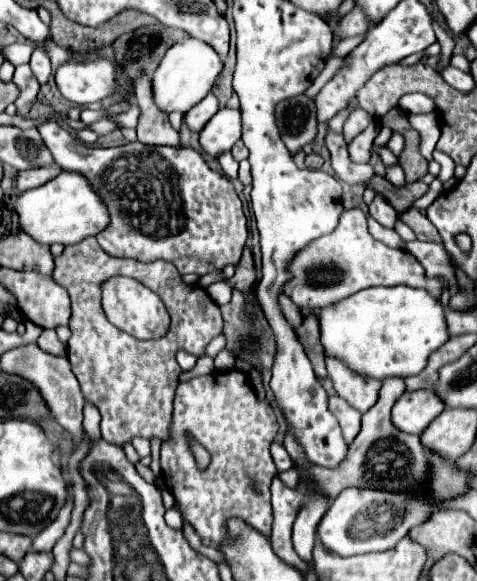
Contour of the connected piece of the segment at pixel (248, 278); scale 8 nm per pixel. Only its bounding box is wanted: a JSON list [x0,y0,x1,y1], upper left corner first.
[228,248,254,292]

